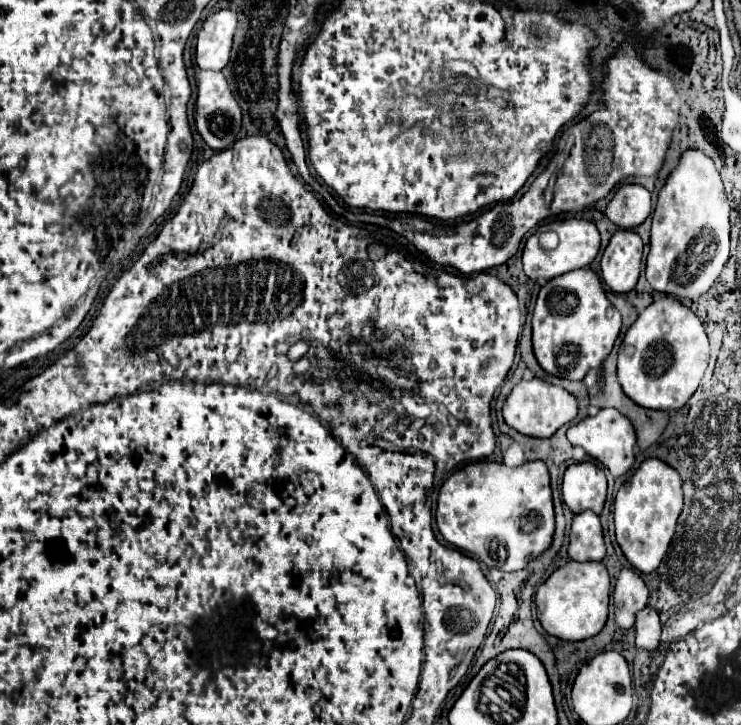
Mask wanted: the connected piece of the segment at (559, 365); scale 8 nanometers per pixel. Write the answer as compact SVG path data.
M592 269L568 271L542 285L534 315L532 341L538 363L546 373L572 381L584 379L590 369L600 369L620 335L620 313L606 299L600 277Z

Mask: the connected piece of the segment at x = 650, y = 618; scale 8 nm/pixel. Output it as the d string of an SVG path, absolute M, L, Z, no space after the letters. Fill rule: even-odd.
M644 607L638 615L636 615L636 647L640 649L648 649L654 651L660 645L660 633L662 633L662 623L658 617L656 609Z

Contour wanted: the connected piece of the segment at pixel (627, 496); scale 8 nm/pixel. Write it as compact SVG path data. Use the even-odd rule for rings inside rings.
M660 459L642 461L634 475L618 489L614 501L616 541L632 567L642 573L652 573L660 565L676 531L682 503L682 477Z

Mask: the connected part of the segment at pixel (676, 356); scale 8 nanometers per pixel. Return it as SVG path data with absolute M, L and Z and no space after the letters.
M666 295L650 303L626 331L618 351L618 381L624 393L648 409L680 409L708 367L708 337L692 309Z

